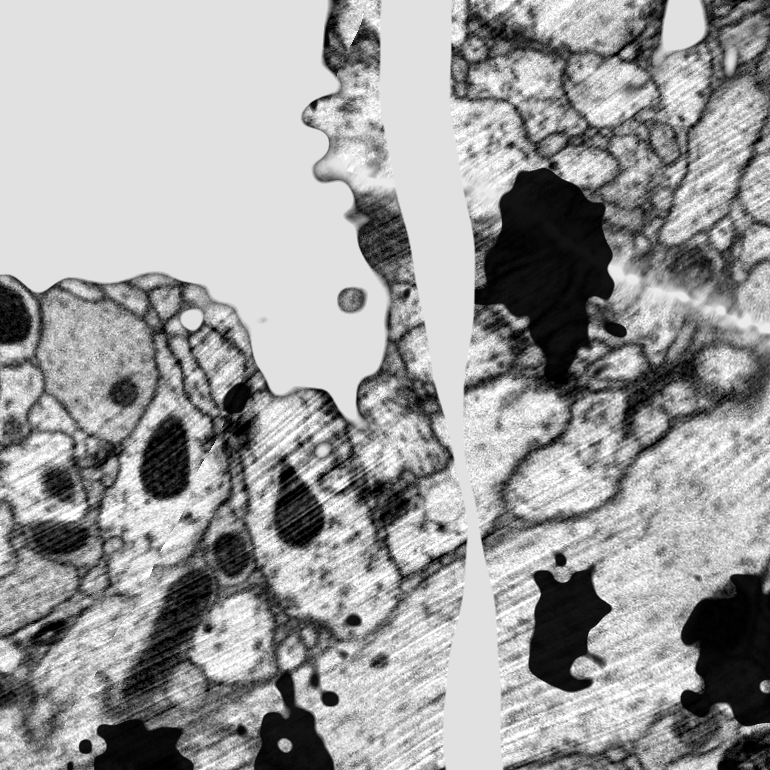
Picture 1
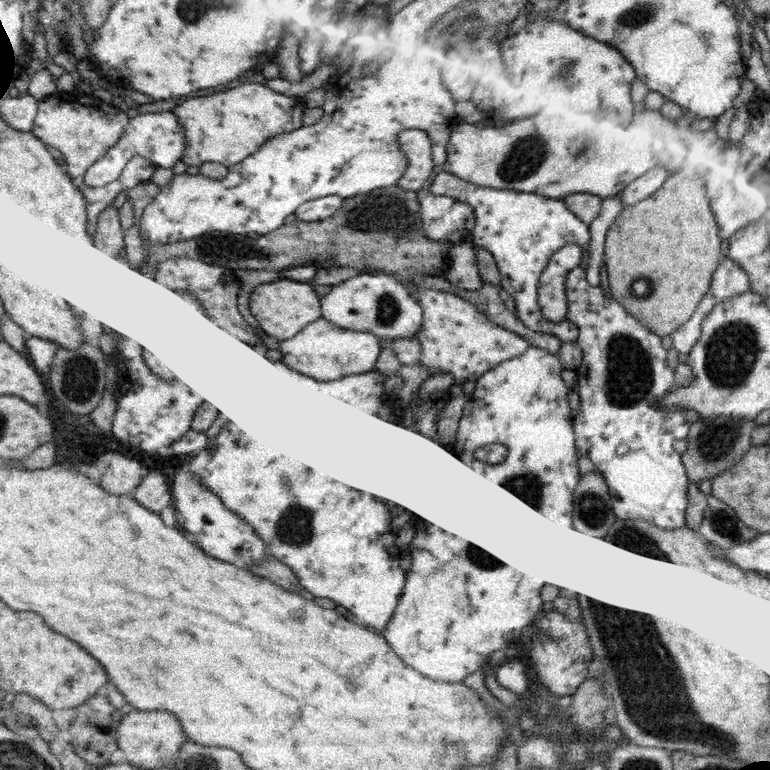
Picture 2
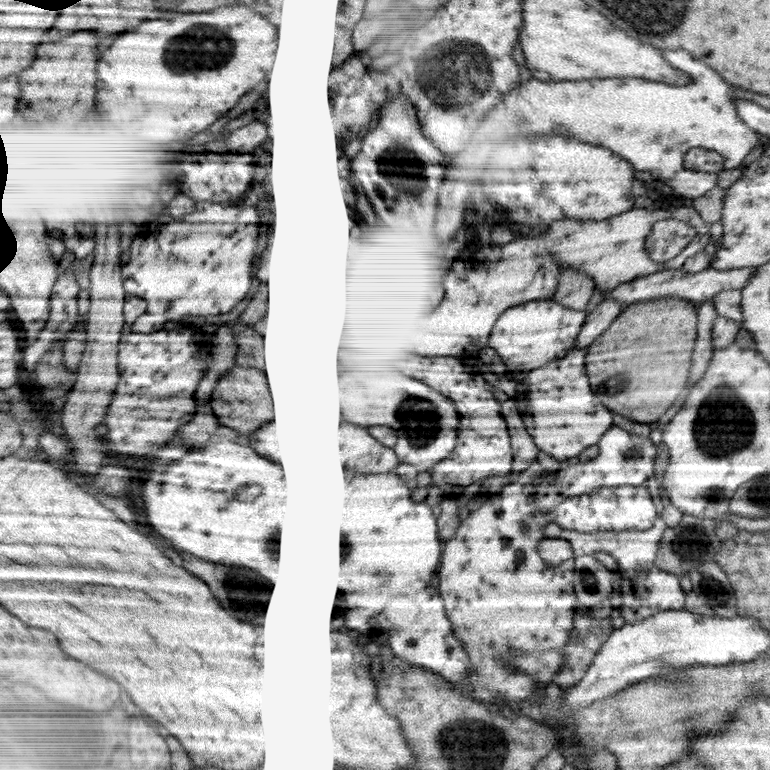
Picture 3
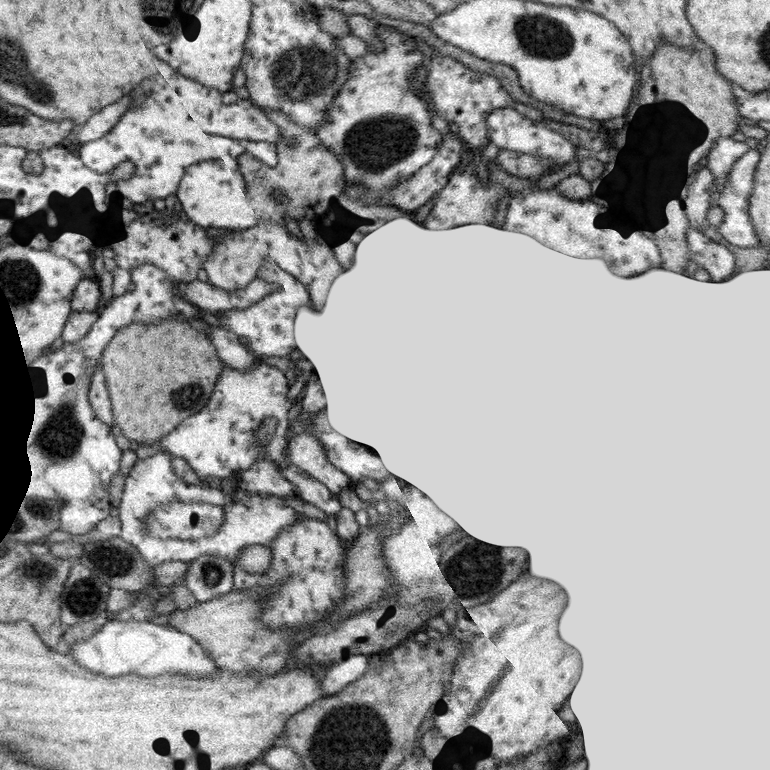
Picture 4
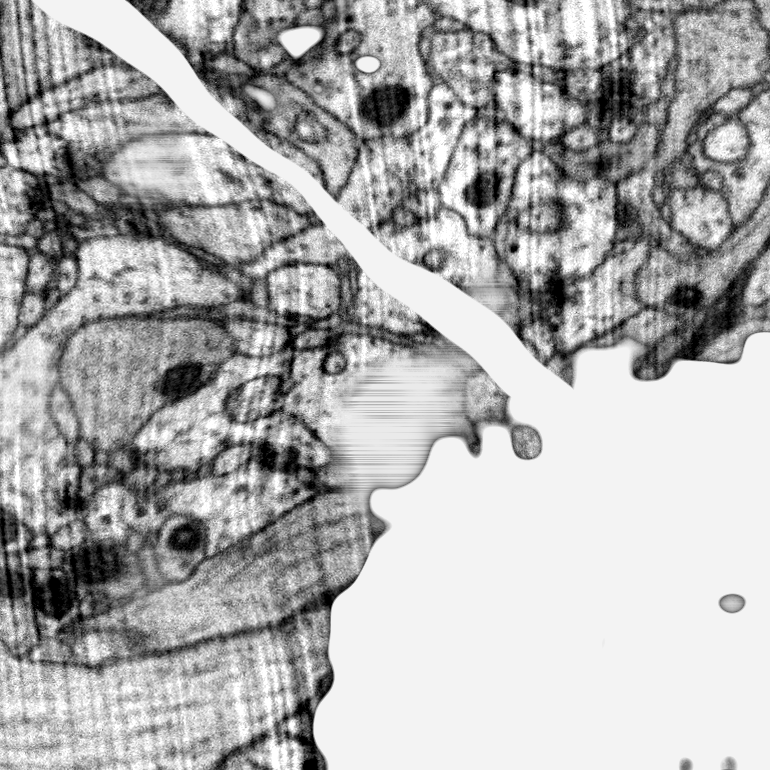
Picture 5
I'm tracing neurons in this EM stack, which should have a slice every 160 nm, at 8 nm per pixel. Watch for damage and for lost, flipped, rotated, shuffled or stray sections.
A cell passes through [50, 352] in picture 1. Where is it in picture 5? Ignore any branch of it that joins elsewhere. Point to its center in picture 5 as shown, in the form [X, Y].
[190, 355]

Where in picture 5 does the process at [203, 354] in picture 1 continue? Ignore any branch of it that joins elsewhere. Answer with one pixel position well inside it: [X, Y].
[185, 432]

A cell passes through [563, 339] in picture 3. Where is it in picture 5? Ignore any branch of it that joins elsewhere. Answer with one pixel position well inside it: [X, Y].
[302, 291]

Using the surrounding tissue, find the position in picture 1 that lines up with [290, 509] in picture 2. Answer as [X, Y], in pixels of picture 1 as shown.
[490, 457]

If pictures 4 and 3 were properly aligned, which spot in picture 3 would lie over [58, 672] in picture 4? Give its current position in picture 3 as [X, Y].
[749, 665]

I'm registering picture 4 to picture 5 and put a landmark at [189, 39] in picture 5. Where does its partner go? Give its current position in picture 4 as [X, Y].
[206, 61]

